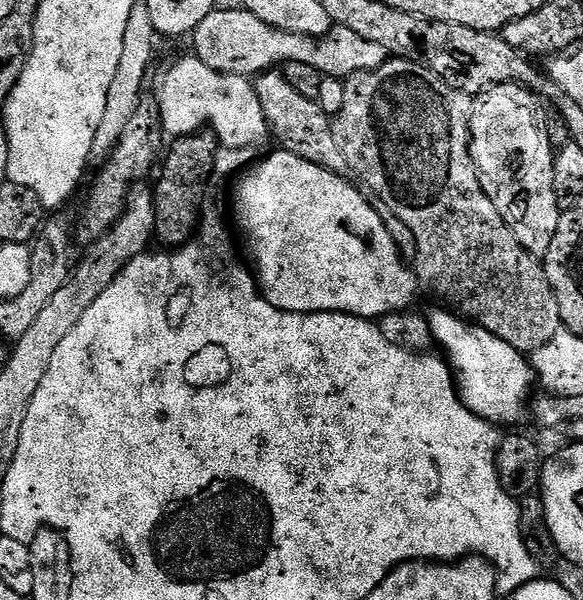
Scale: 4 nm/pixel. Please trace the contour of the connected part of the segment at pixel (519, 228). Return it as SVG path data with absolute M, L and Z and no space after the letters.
M504 82L490 86L476 99L469 121L469 151L477 174L481 177L483 192L487 192L499 216L503 216L507 228L515 232L515 240L519 240L525 251L538 260L544 259L547 248L551 248L551 240L555 240L555 228L559 228L563 213L555 192L555 145L549 139L549 126L545 123L545 110L541 105L542 99L526 86L517 82Z

